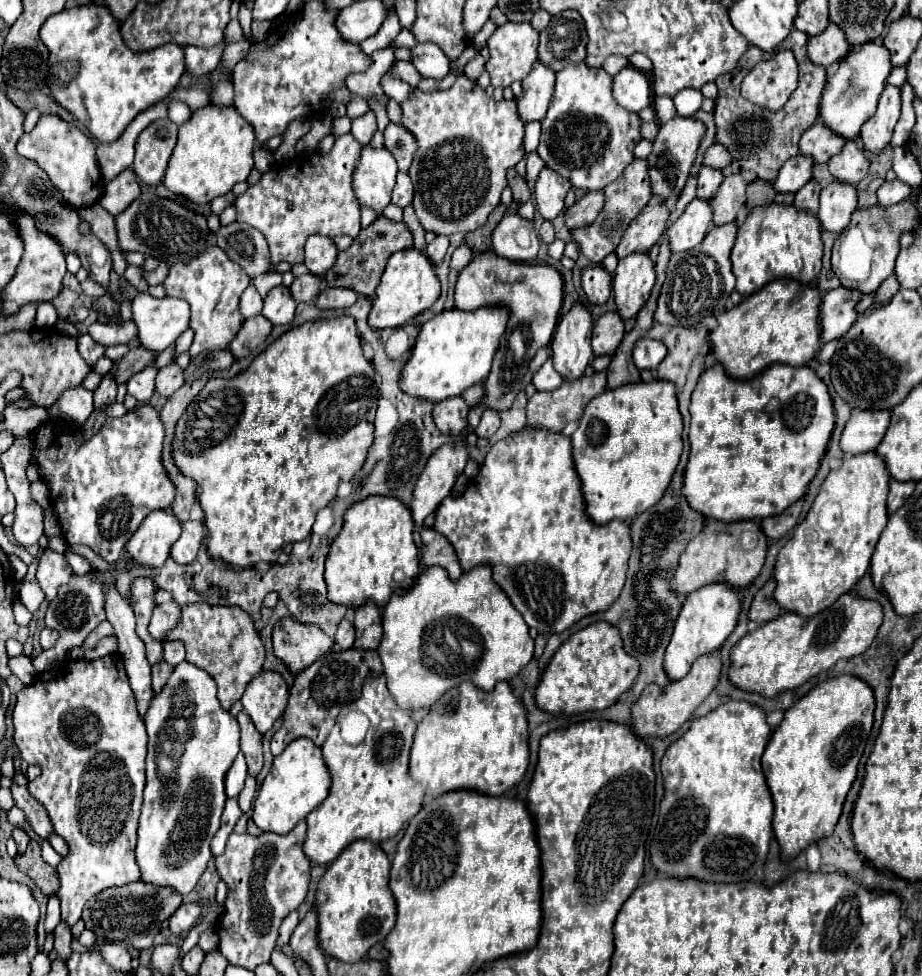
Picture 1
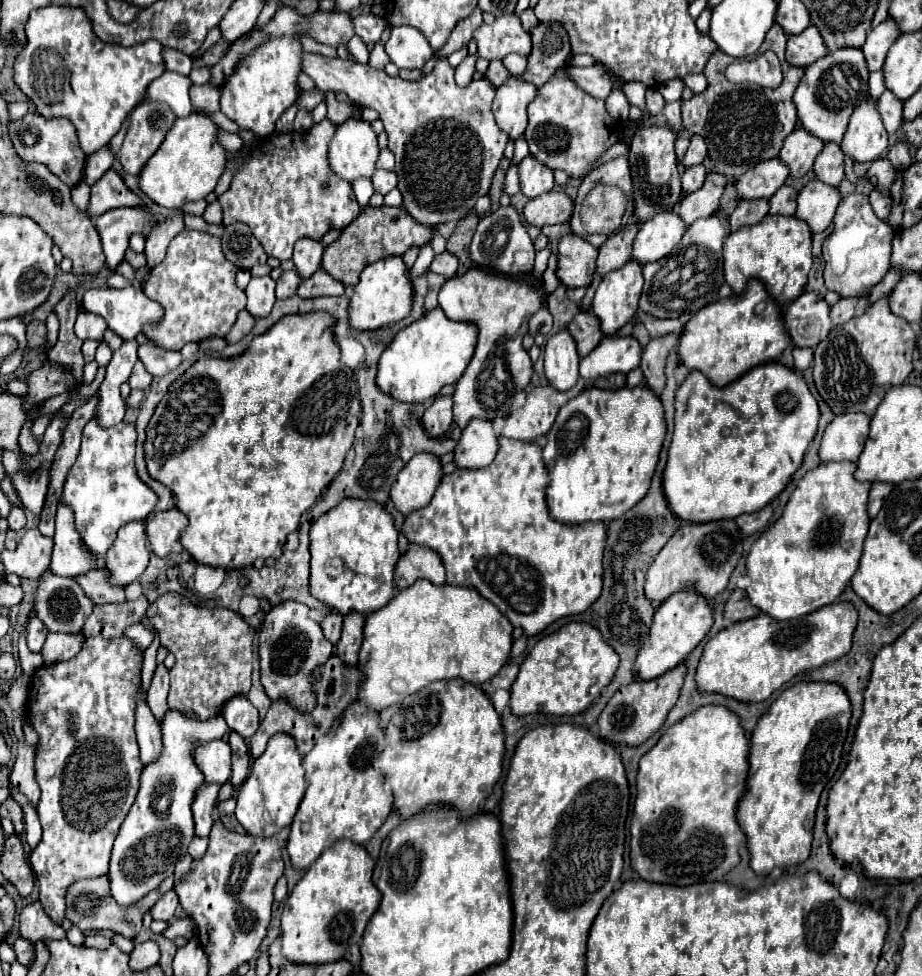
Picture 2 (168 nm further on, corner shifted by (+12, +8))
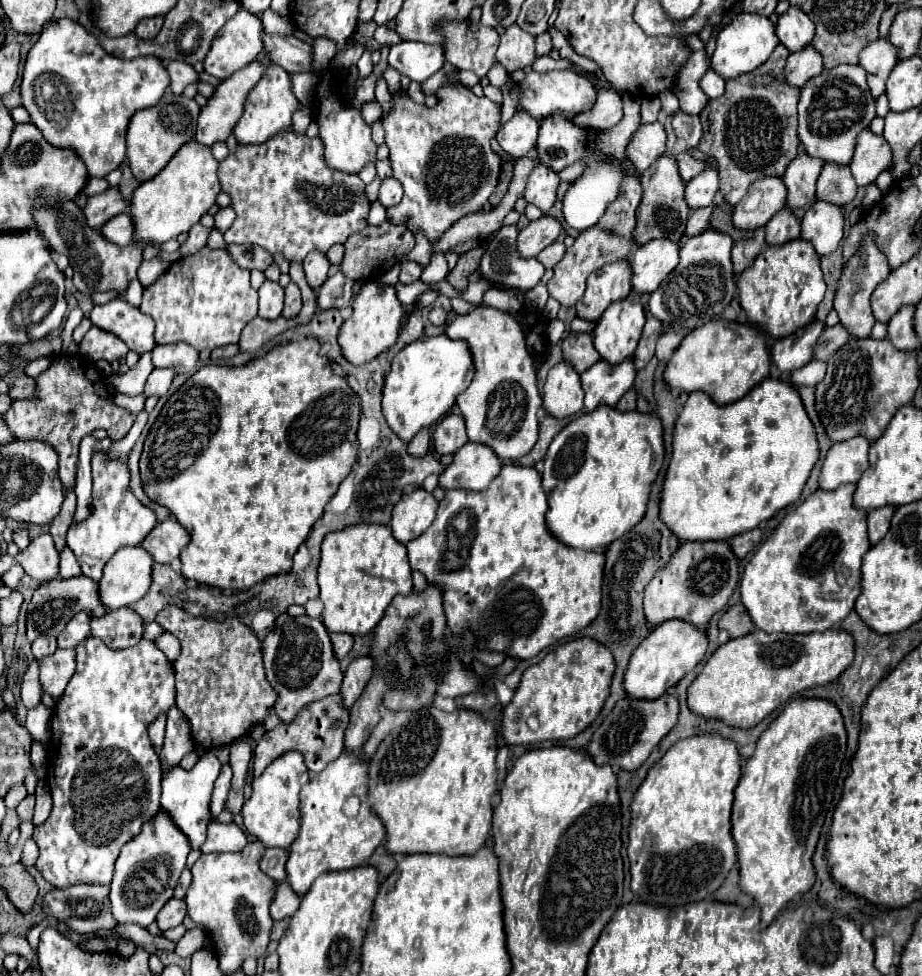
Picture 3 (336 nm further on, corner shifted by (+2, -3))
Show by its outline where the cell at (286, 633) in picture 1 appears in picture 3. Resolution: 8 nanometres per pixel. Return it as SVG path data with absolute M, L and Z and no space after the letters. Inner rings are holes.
M281 614L275 620L273 630L263 640L263 662L267 680L277 692L275 712L283 722L291 722L297 712L301 712L301 708L307 708L309 704L341 690L343 672L339 668L339 660L333 656L329 632L321 624L321 620L309 616L293 618L289 614Z

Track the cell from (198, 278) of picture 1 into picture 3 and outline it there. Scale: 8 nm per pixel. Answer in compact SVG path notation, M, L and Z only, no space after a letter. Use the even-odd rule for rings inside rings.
M203 246L193 256L185 256L169 266L169 270L143 292L141 312L155 320L155 340L157 344L177 344L185 342L197 350L219 348L239 342L241 330L247 322L257 316L257 290L249 284L249 270L241 270L225 250L213 250Z

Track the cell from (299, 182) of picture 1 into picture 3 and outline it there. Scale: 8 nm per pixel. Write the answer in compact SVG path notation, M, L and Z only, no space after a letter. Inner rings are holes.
M285 130L281 132L279 136L263 142L263 144L237 144L237 150L231 152L221 164L219 164L219 182L221 182L221 188L223 192L227 192L231 196L231 206L237 214L233 226L223 234L225 236L225 242L227 244L257 244L257 246L263 246L267 252L271 254L283 254L283 258L287 258L289 262L297 262L301 264L305 260L305 256L313 250L319 250L319 252L327 252L333 244L345 244L345 240L355 234L355 232L361 232L365 230L369 224L367 224L367 212L369 212L369 200L365 196L365 184L361 182L359 176L355 174L345 174L345 172L337 172L337 170L331 170L327 168L325 164L325 158L323 158L323 144L319 138L309 138L309 136L297 136L293 134L293 130Z

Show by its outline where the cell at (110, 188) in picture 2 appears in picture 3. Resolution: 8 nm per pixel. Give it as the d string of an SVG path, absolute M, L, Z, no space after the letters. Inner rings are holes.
M107 188L107 192L91 196L87 200L87 206L83 208L87 224L91 228L101 228L105 222L109 222L113 216L125 212L129 208L129 202L121 196L119 188Z

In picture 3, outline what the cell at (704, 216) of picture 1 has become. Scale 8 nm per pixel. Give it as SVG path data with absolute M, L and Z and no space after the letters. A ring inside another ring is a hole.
M667 238L651 240L631 254L629 262L633 268L633 290L637 294L649 294L679 264L679 244Z

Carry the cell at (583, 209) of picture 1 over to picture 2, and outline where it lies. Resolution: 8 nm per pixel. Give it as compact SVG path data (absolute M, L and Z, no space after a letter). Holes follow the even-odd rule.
M549 191L541 197L531 199L525 209L523 217L533 227L545 227L545 225L557 225L565 223L571 217L573 201L563 191Z

